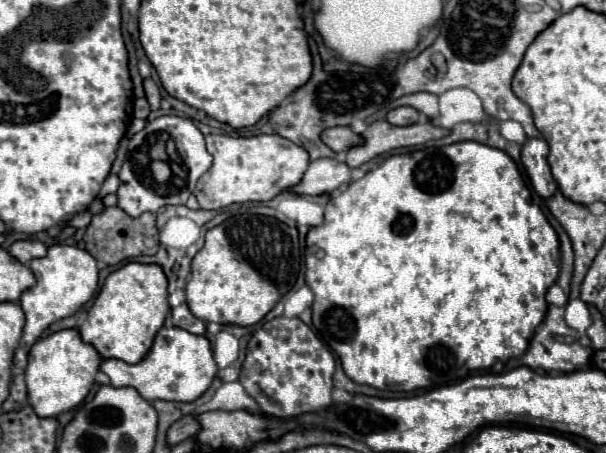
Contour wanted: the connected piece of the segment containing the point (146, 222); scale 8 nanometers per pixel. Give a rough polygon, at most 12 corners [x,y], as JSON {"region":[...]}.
{"region":[[117,206],[95,214],[83,234],[105,264],[153,254],[153,214]]}

